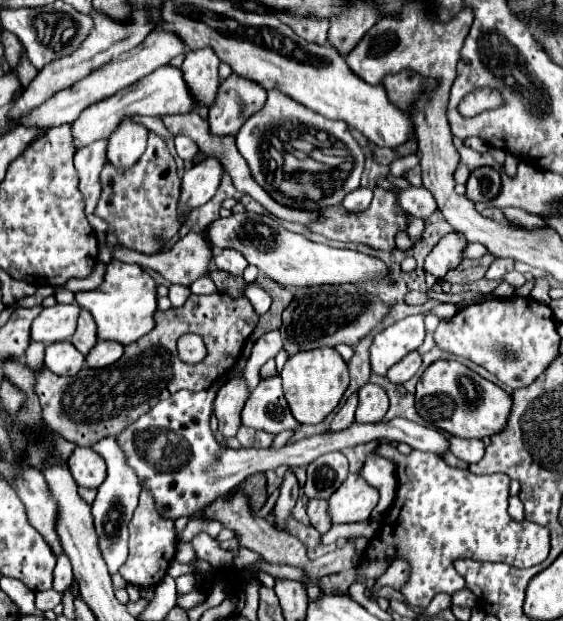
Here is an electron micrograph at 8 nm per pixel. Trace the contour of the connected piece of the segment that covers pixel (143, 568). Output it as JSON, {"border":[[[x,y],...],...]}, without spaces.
{"border":[[[143,489],[139,497],[139,505],[129,523],[129,557],[119,571],[121,577],[127,583],[133,583],[139,587],[155,585],[167,573],[167,567],[175,555],[175,541],[177,539],[175,539],[173,521],[161,519],[157,511],[153,511],[153,497],[147,489]]]}

